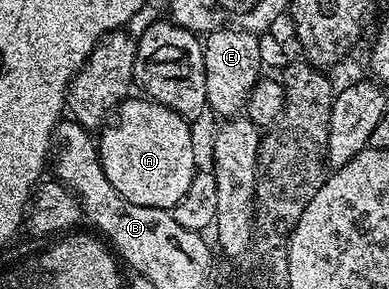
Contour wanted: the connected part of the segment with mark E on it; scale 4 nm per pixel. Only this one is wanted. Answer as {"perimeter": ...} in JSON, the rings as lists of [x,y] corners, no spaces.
{"perimeter":[[[220,28],[204,37],[203,62],[207,74],[207,105],[221,115],[233,118],[249,103],[255,82],[263,75],[263,65],[259,54],[258,33],[245,32],[241,28]]]}

